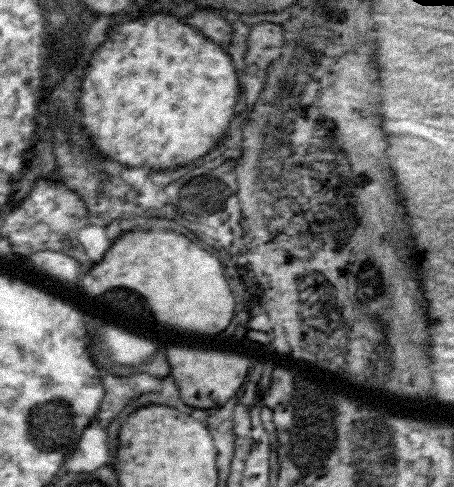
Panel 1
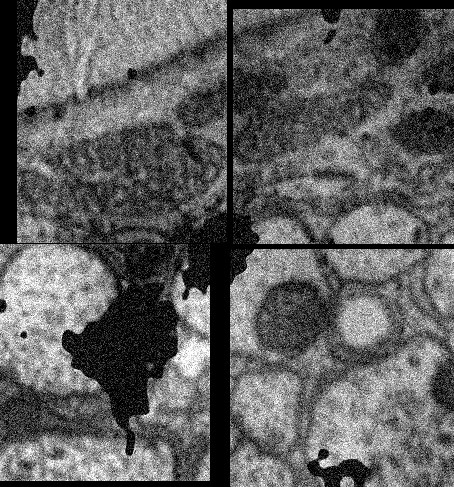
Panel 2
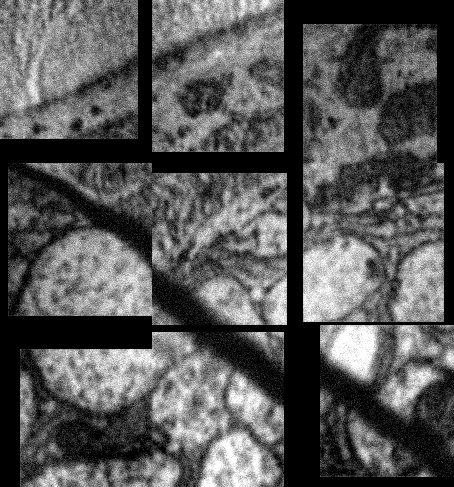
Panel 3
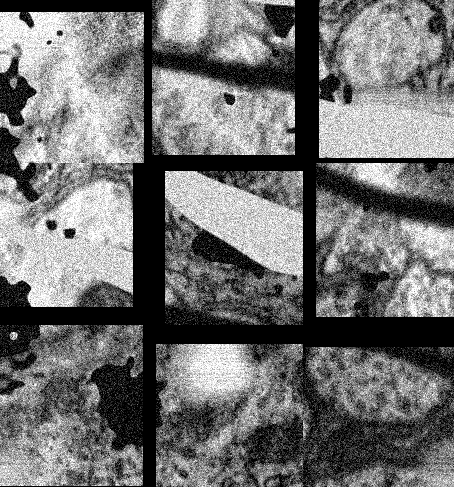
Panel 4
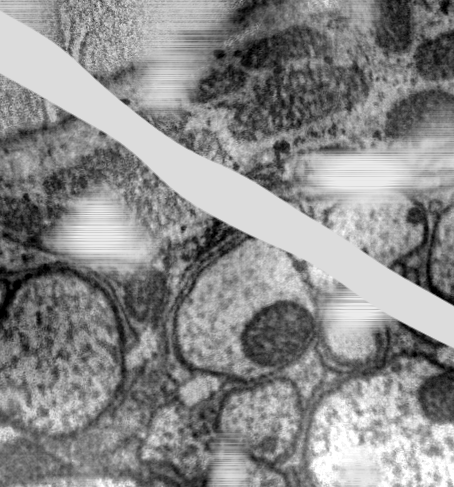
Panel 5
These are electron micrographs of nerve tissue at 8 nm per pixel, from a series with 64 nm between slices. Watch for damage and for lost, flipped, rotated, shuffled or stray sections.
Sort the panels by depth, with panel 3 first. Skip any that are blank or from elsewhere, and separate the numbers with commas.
3, 1, 5, 2, 4

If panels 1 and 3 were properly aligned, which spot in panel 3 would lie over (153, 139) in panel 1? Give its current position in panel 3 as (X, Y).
(136, 290)

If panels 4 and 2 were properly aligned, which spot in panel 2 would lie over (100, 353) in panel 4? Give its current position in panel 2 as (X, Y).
(268, 57)

